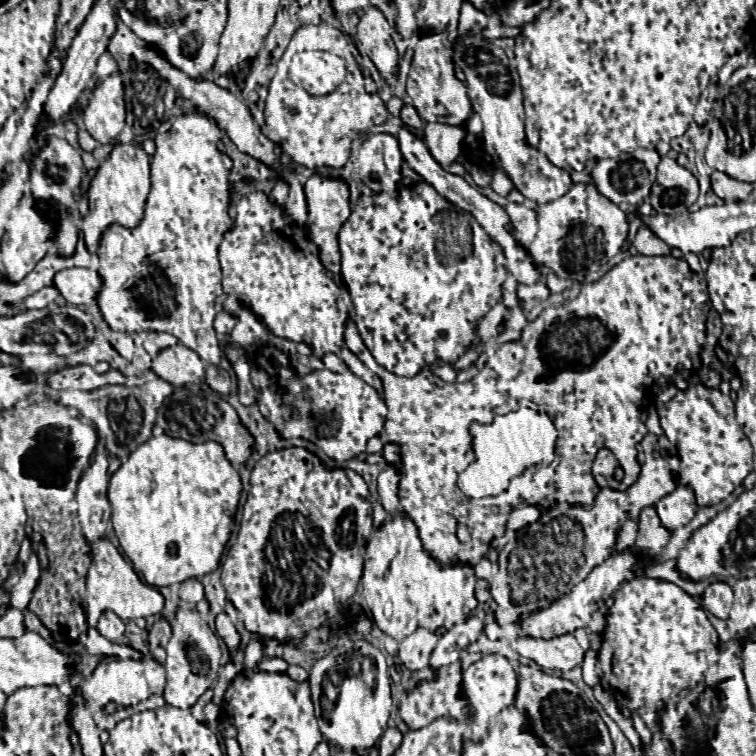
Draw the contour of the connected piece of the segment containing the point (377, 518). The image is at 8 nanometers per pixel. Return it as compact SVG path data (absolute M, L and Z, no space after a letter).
M369 495L369 500L372 503L372 517L375 527L380 526L387 517L387 513L383 510L383 506L379 504L379 496Z

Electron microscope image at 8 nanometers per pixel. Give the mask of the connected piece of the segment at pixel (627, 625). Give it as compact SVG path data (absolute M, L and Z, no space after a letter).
M641 574L627 580L615 592L615 602L605 616L597 658L603 670L603 680L615 692L623 692L627 696L627 702L635 714L641 718L659 718L665 706L681 700L691 684L699 684L703 680L703 674L713 664L713 652L719 652L719 638L707 618L707 610L699 606L699 598L685 594L673 582L655 580Z

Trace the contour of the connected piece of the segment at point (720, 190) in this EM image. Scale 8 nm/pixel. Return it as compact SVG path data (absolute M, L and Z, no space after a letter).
M715 170L711 174L711 188L713 188L713 194L717 198L721 198L725 202L731 202L731 200L747 200L753 184L735 180L729 174Z

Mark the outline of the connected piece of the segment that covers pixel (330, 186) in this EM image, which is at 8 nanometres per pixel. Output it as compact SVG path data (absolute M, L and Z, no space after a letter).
M313 172L309 176L309 180L303 184L303 192L307 196L307 208L309 208L309 218L307 218L307 226L311 232L311 240L319 246L321 254L331 260L331 258L339 258L339 246L337 246L337 230L343 226L343 222L349 218L351 214L351 206L349 206L349 190L341 180L335 178L325 178L319 172Z

